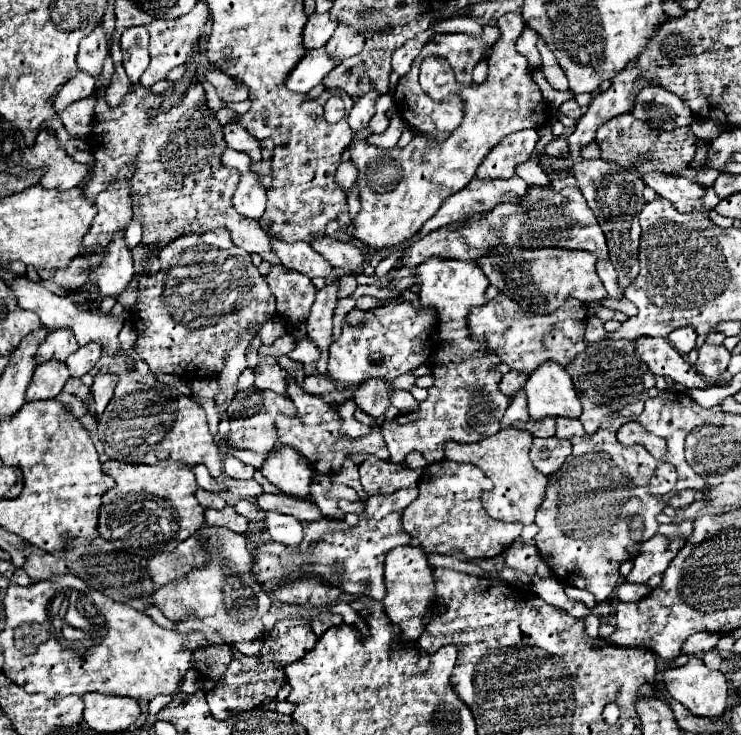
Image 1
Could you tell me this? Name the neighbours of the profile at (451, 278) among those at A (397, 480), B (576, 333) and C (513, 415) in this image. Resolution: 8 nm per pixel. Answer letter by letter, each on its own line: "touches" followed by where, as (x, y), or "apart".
A: touches (397, 461)
B: touches (482, 338)
C: touches (504, 413)

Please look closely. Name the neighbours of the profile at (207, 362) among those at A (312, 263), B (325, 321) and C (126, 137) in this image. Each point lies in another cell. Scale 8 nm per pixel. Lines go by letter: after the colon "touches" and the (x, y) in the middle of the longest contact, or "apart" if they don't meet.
A: apart
B: apart
C: touches (231, 238)

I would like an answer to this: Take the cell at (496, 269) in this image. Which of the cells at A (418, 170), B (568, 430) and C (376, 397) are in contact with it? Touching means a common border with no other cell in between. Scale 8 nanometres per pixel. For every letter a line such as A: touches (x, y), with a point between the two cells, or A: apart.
A: apart
B: apart
C: apart

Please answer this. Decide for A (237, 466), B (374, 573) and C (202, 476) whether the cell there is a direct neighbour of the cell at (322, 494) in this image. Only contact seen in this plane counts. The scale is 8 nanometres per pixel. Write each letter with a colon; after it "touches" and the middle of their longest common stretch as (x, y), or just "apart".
A: apart
B: touches (332, 518)
C: apart

